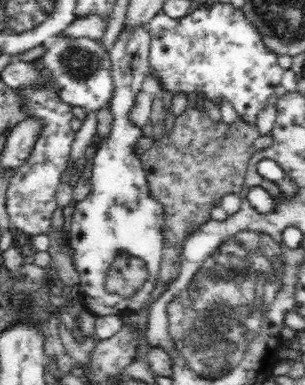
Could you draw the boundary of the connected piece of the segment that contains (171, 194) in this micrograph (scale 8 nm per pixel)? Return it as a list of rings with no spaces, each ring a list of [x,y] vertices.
[[[207,113],[205,128],[207,128],[207,134],[199,136],[199,138],[165,138],[163,152],[161,152],[161,166],[163,166],[163,170],[155,170],[153,166],[149,166],[147,170],[144,170],[150,195],[164,207],[164,245],[157,285],[169,285],[179,276],[182,244],[192,232],[195,232],[202,224],[212,219],[210,210],[220,205],[220,200],[225,194],[241,192],[242,185],[245,184],[248,161],[256,153],[253,142],[262,135],[255,124],[250,126],[240,116],[239,120],[233,122],[233,124],[226,124],[221,120],[219,122],[211,121]]]

